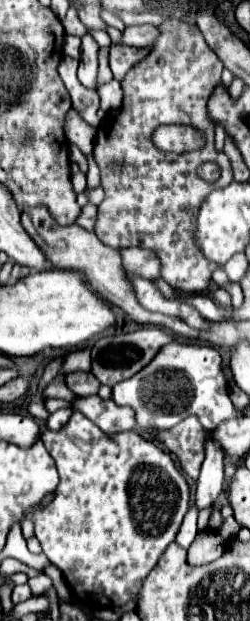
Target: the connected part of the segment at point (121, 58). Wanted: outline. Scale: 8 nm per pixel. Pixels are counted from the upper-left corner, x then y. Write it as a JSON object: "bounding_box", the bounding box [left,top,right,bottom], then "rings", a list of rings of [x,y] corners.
{"bounding_box":[110,47,146,81],"rings":[[[110,47],[110,69],[114,73],[114,79],[122,81],[122,75],[126,75],[126,71],[136,65],[144,55],[146,51],[136,47]]]}

